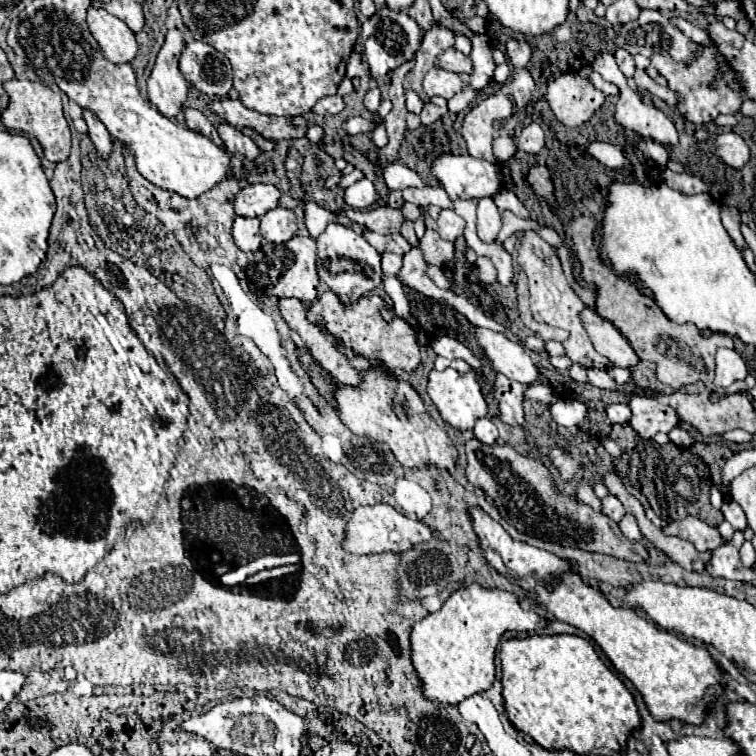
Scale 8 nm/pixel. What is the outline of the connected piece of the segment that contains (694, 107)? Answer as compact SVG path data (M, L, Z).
M713 45L713 47L705 47L703 55L701 55L701 57L695 57L691 65L677 63L677 61L673 61L671 57L665 57L665 55L653 55L653 57L651 57L651 65L659 71L659 75L663 75L663 77L667 79L669 89L677 91L677 93L683 97L683 101L677 103L679 113L685 115L685 119L689 119L689 121L695 123L695 125L709 123L709 121L713 121L713 119L715 119L717 115L721 115L721 113L731 113L731 115L739 113L739 105L741 105L741 99L743 99L741 93L731 91L731 89L727 87L727 81L737 79L737 73L735 73L735 71L725 73L717 89L709 89L709 87L707 87L707 85L717 77L715 51L717 51L715 45Z

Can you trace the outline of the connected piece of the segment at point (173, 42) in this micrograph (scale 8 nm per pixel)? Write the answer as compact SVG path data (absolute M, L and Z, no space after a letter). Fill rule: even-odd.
M171 29L165 35L165 43L157 53L155 67L147 79L149 101L159 109L161 115L173 119L181 113L183 101L187 99L189 83L181 77L179 55L185 47L183 31Z

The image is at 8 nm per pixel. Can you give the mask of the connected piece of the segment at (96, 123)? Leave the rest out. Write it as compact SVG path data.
M83 111L83 119L87 121L87 127L89 127L89 137L97 149L97 155L101 159L107 159L111 155L111 149L113 149L113 139L107 131L107 127L89 111Z

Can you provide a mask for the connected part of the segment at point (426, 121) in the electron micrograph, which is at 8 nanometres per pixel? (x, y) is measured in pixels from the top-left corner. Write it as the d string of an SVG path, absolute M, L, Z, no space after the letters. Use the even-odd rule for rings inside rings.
M431 102L426 104L420 114L421 123L425 127L433 124L436 120L448 113L448 107L440 107Z

